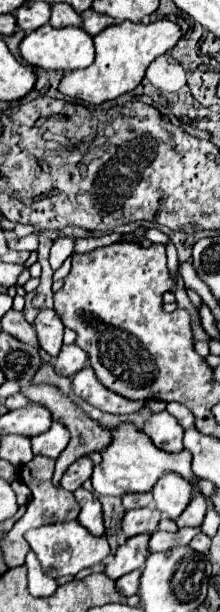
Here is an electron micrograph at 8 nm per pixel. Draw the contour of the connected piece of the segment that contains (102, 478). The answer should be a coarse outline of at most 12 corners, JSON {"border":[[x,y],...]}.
{"border":[[132,424],[112,428],[94,466],[96,494],[150,492],[176,472],[196,484],[192,454],[154,448]]}

